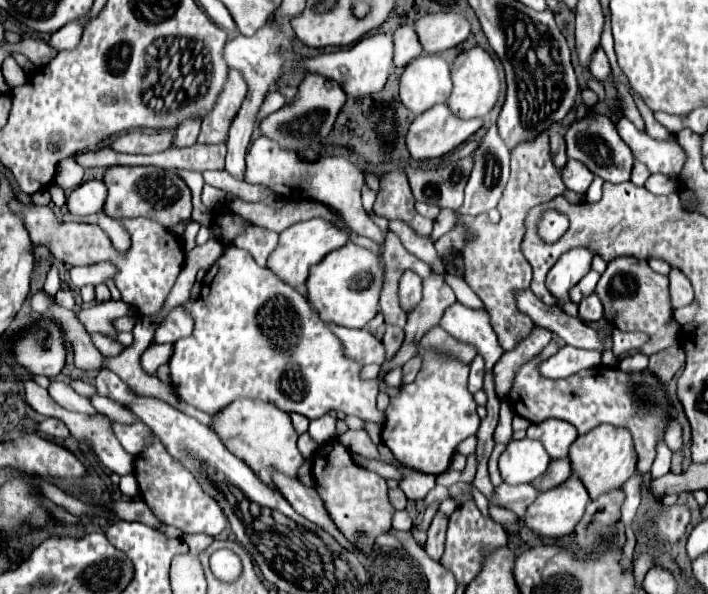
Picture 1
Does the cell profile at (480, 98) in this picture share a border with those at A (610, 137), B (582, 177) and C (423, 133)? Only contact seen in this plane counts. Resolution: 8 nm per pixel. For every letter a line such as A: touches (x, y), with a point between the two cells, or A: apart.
A: apart
B: apart
C: touches (460, 117)

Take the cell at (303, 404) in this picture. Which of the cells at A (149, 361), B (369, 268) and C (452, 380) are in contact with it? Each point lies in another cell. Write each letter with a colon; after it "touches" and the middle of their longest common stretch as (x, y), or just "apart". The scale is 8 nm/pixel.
A: touches (171, 354)
B: touches (316, 311)
C: touches (384, 418)

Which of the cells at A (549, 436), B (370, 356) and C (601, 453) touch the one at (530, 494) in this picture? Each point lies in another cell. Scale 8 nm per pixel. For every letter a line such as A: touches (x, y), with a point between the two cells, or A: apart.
A: apart
B: apart
C: apart

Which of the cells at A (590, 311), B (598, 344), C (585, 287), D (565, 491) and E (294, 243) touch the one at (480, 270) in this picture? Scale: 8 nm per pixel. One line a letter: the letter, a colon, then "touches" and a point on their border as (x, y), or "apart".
A: apart
B: touches (521, 309)
C: apart
D: apart
E: apart

